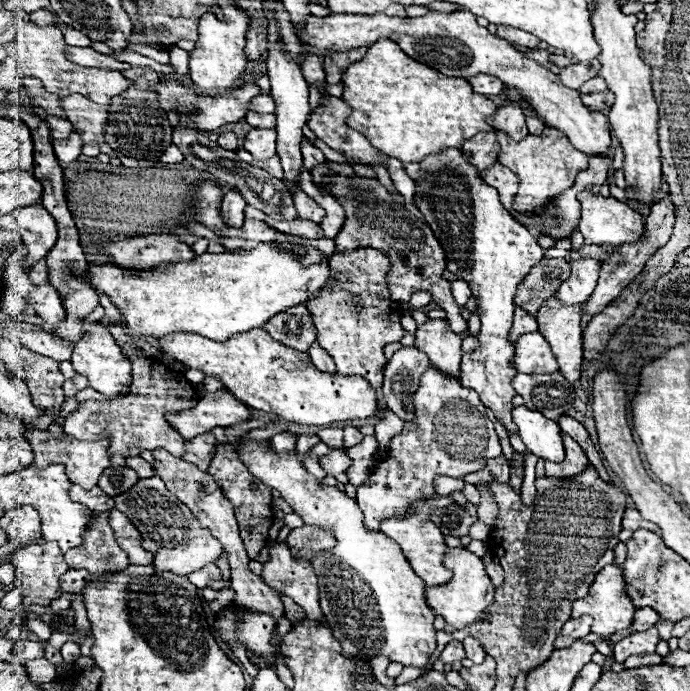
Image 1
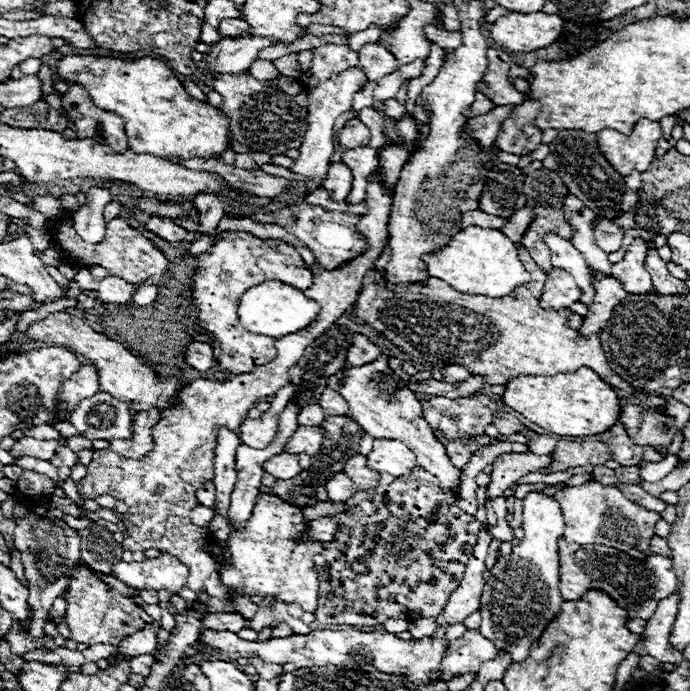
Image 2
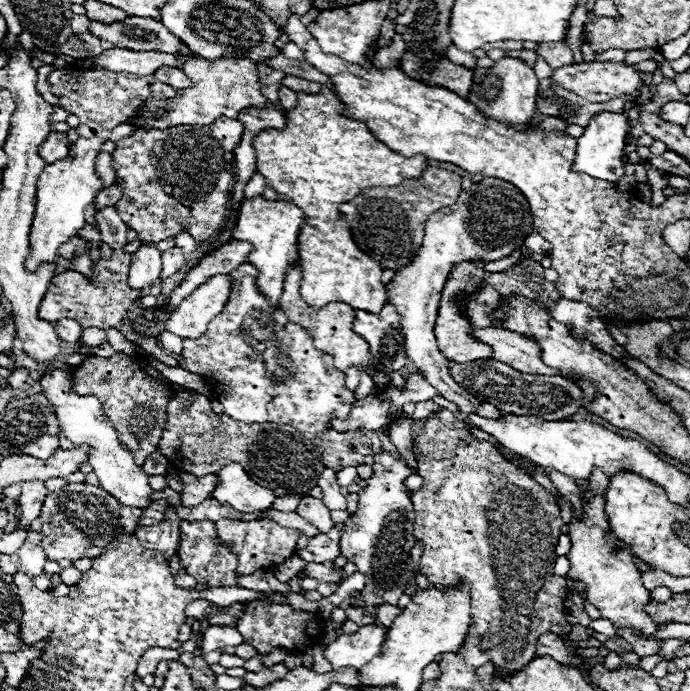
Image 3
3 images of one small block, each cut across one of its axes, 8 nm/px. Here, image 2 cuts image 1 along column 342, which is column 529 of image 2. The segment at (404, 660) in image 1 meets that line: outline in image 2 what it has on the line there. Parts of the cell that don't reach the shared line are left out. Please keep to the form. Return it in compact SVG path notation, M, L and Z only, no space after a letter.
M528 492L524 496L522 528L522 542L512 548L510 556L502 556L494 564L480 600L480 634L492 640L496 650L506 650L512 662L524 662L528 658L530 646L542 636L544 628L552 618L556 618L562 606L562 596L558 592L558 538L564 534L564 520L558 502L544 494Z

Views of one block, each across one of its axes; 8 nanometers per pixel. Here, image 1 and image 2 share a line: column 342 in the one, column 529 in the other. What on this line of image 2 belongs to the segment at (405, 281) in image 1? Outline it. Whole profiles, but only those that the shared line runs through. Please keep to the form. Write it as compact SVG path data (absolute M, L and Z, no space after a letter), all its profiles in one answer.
M540 168L536 172L532 172L526 180L524 180L524 194L526 194L526 206L532 208L534 212L534 220L532 224L528 226L528 230L524 232L520 244L524 248L528 248L530 256L536 260L536 264L540 264L540 268L548 274L554 266L550 264L550 248L544 244L544 236L548 232L552 234L558 234L558 236L564 236L566 240L572 238L572 226L566 222L564 218L564 196L568 196L568 188L564 186L564 182L560 180L560 176L548 168Z

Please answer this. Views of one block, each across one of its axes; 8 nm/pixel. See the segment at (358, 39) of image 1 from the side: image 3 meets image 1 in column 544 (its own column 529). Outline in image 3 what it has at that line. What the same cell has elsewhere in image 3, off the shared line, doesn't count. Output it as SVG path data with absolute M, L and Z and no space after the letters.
M502 58L492 68L478 68L474 72L474 84L468 94L468 102L472 102L488 118L494 118L498 122L528 124L536 114L536 92L538 78L534 70L518 58Z

